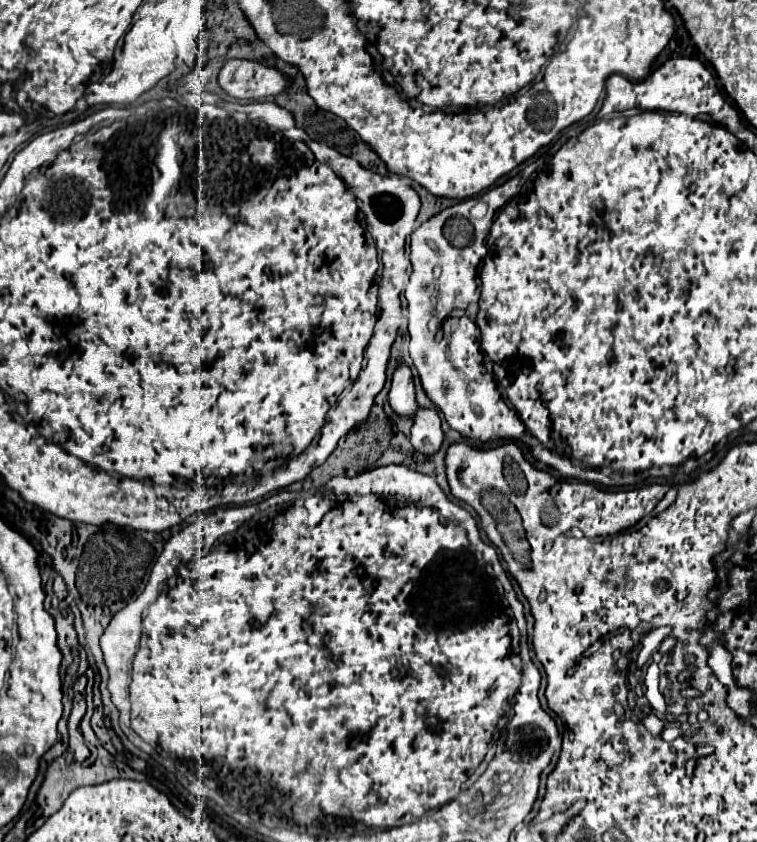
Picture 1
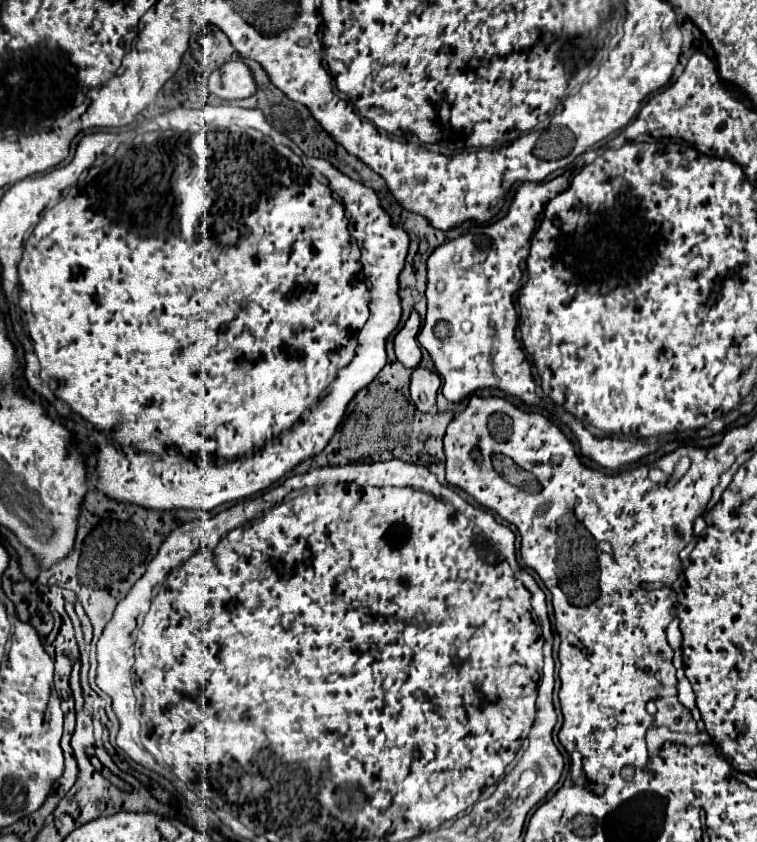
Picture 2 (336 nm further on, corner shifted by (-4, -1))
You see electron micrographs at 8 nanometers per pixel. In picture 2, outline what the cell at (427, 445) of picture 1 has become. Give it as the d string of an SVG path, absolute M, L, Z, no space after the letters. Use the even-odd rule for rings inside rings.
M413 369L411 375L411 401L419 413L429 413L435 409L435 399L439 391L441 379L437 373L427 369Z

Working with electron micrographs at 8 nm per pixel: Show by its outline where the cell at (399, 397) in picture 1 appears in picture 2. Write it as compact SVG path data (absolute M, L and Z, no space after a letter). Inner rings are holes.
M413 311L401 331L395 335L395 355L403 367L415 369L421 363L421 347L417 343L419 315Z

